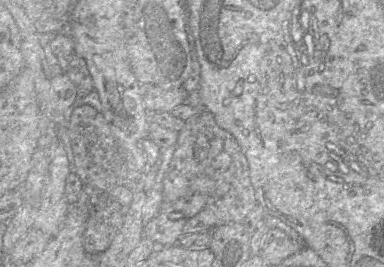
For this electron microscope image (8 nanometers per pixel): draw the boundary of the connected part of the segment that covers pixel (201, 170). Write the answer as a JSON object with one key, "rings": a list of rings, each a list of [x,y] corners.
{"rings":[[[199,108],[184,121],[177,134],[175,150],[163,178],[163,203],[171,204],[180,197],[197,192],[206,197],[204,208],[197,214],[202,224],[220,226],[242,223],[257,202],[249,165],[237,141],[216,124],[213,115],[205,108]]]}

